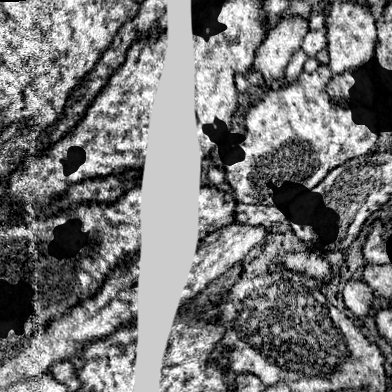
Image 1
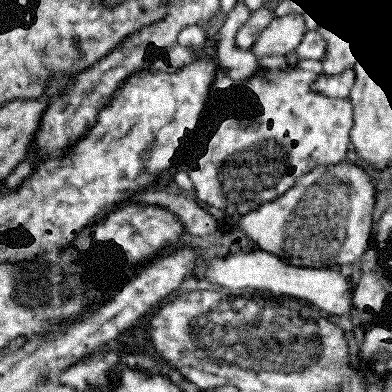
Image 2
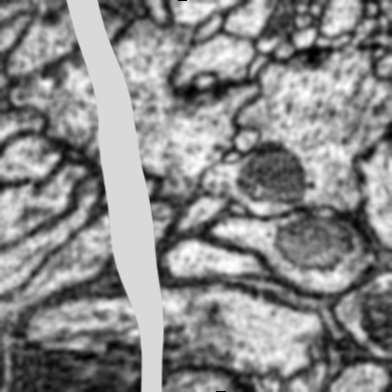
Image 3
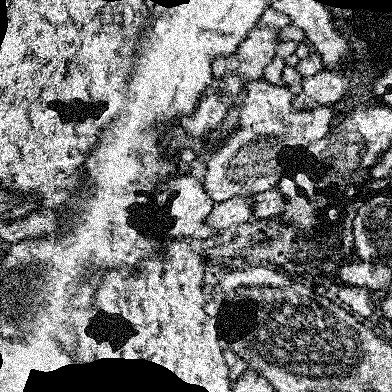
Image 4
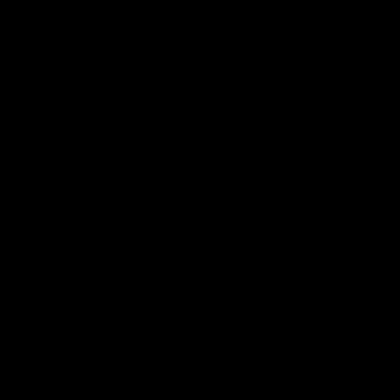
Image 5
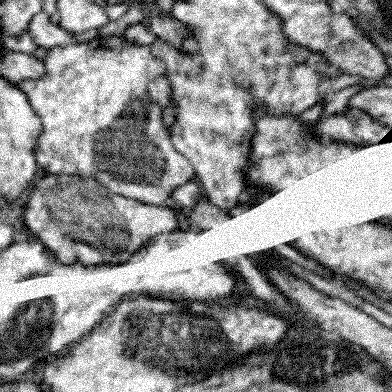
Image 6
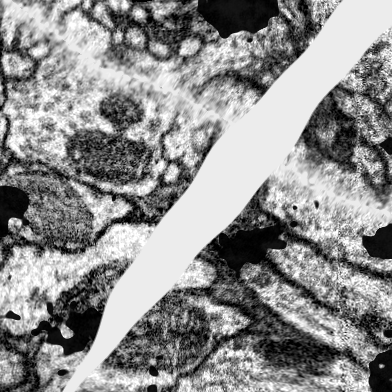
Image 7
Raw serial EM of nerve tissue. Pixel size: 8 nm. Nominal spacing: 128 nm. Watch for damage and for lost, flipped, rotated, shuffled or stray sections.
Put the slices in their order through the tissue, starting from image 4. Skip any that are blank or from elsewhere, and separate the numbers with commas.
4, 1, 2, 7, 6, 3

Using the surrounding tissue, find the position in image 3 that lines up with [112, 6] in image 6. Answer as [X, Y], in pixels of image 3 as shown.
[304, 17]

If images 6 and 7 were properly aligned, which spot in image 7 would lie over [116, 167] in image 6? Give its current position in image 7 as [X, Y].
[93, 169]

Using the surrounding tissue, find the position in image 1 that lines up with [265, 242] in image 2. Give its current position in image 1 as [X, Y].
[286, 233]

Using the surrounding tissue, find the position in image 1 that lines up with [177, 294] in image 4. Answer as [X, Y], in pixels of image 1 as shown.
[200, 308]

